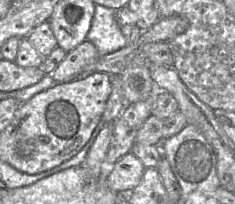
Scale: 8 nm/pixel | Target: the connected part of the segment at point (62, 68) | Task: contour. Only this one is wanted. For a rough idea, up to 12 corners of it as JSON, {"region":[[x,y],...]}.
{"region":[[83,41],[55,68],[51,77],[65,83],[81,77],[100,57],[95,45]]}

